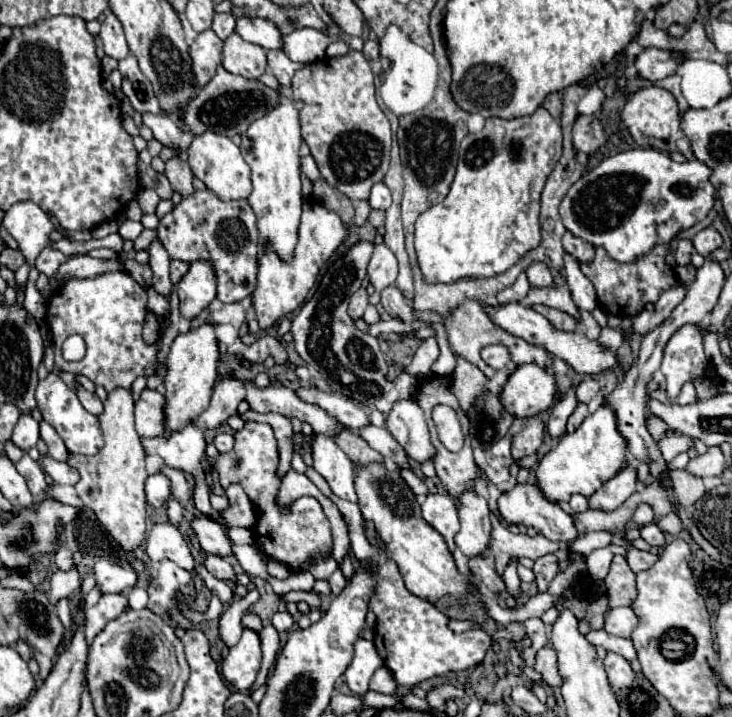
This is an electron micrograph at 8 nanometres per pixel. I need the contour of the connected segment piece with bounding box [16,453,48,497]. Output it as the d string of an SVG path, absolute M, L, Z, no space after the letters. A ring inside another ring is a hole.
M24 453L24 457L16 463L16 469L26 479L30 493L36 495L36 497L40 497L40 493L44 493L44 489L48 485L46 485L46 477L44 477L44 471L40 469L38 461L34 461L28 453Z

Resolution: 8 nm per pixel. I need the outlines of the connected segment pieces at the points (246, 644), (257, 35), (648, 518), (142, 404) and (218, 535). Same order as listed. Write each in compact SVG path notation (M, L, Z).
M244 629L242 639L234 647L230 647L222 663L222 675L236 691L248 691L256 681L256 675L260 671L260 661L262 661L262 651L260 651L258 633L252 629Z
M238 17L236 19L236 33L250 41L256 43L264 49L280 49L282 47L282 33L276 29L274 23L258 17Z
M640 503L634 513L634 521L638 525L648 525L654 521L654 511L650 511L650 507L646 507L646 503Z
M144 387L140 399L136 401L136 431L140 437L158 437L164 433L164 415L162 415L164 395L156 389Z
M196 515L196 517L192 517L190 527L192 527L202 551L206 551L210 555L220 555L220 557L232 553L228 537L220 529L220 525L216 521L212 521L210 517Z

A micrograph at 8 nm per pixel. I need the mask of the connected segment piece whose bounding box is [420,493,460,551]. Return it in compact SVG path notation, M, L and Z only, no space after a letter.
M430 493L422 507L422 519L432 525L446 541L448 549L454 551L456 543L454 543L454 535L460 529L458 523L458 513L456 513L456 503L450 495L440 495L440 493Z

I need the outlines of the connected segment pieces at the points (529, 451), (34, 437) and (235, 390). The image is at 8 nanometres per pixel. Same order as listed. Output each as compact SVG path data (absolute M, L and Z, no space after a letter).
M536 417L522 425L522 429L512 439L512 457L514 461L520 461L522 457L534 455L536 449L542 445L544 439L544 423Z
M22 413L18 423L14 425L14 433L12 433L12 443L18 445L20 449L30 449L38 443L40 435L38 435L38 421L32 419L32 415Z
M224 377L222 381L216 383L210 405L206 407L206 411L200 413L200 417L196 419L196 425L202 429L220 427L228 417L236 415L236 407L244 399L244 395L246 395L246 389L242 379Z

